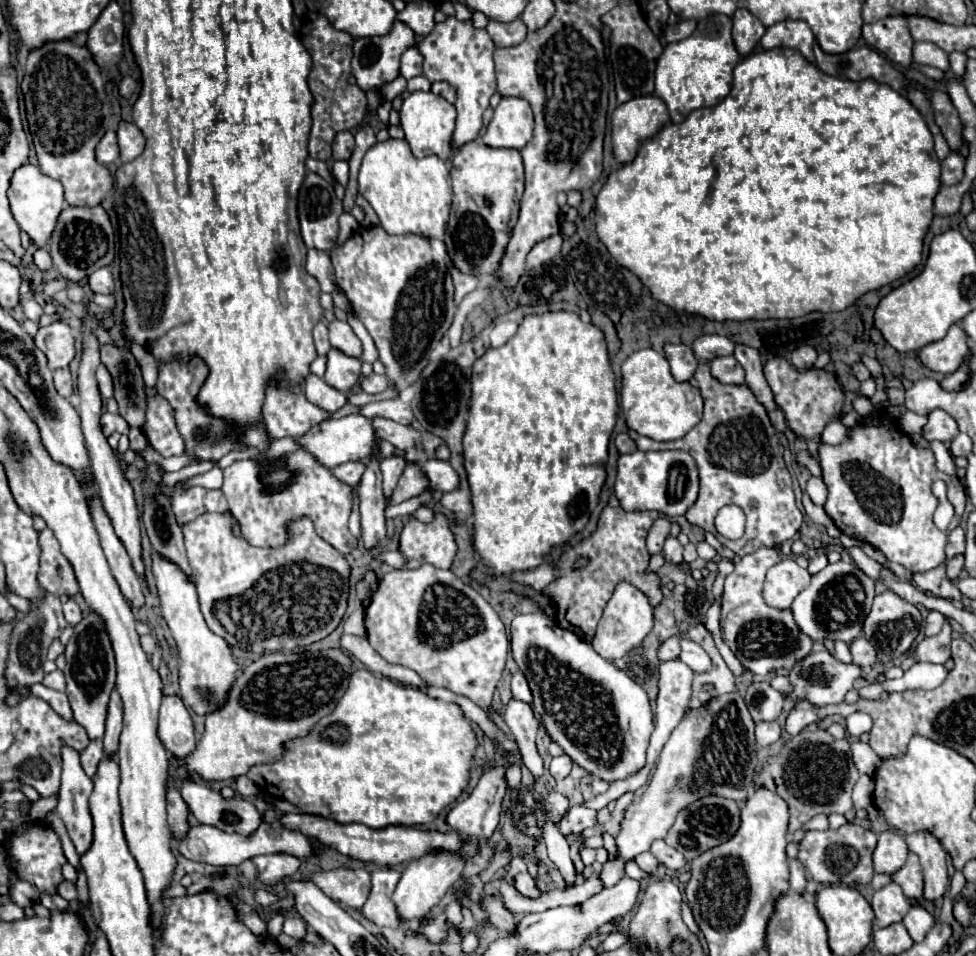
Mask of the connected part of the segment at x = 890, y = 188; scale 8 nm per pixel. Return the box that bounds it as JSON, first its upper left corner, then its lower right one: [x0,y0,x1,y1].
[594,47,940,321]

